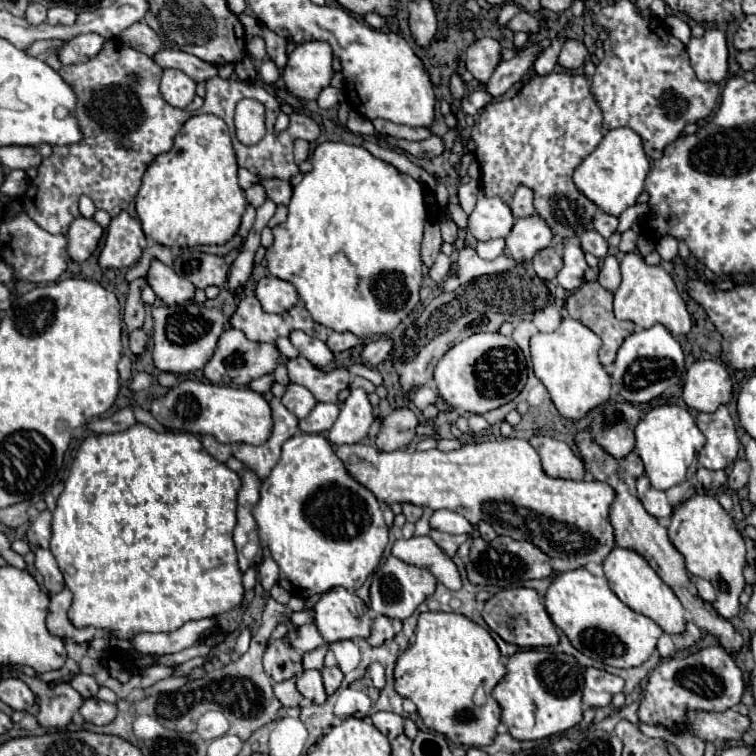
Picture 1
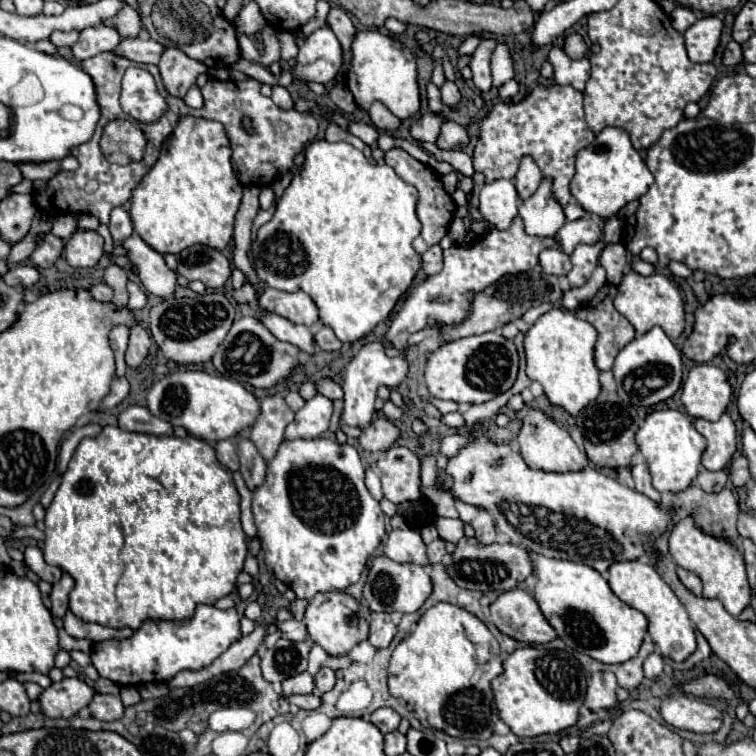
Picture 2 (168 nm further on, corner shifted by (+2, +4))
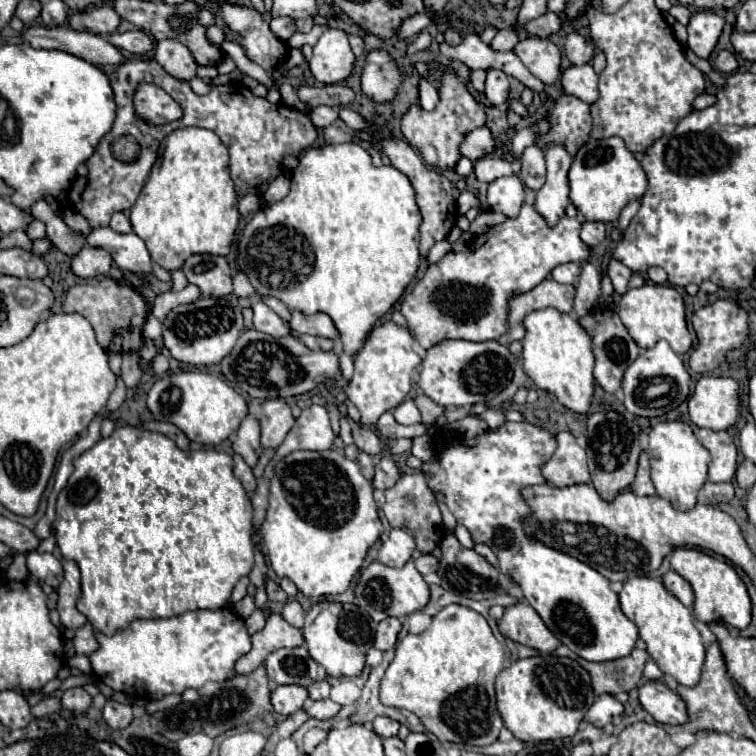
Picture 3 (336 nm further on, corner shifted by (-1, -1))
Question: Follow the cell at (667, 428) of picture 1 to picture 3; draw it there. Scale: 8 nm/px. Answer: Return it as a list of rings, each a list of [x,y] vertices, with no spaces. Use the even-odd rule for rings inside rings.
[[[660,422],[650,430],[648,458],[652,468],[652,482],[656,494],[666,498],[674,508],[688,510],[696,504],[696,494],[706,482],[708,472],[708,450],[698,442],[692,428],[684,422]]]

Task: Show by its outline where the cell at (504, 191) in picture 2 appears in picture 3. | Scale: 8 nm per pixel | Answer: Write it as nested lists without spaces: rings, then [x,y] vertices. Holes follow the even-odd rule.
[[[518,176],[498,178],[488,186],[488,210],[500,212],[506,218],[516,218],[524,204],[524,186]]]

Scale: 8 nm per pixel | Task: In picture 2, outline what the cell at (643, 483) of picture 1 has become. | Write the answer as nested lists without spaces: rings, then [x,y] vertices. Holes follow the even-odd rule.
[[[637,463],[631,467],[631,473],[633,473],[633,479],[635,479],[635,489],[643,495],[647,495],[649,499],[661,503],[661,493],[651,485],[651,475],[649,475],[649,469],[645,463]]]

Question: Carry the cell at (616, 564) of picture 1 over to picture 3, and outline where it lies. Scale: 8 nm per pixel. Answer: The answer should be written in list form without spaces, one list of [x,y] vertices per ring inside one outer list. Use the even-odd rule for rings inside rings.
[[[636,576],[624,582],[624,588],[618,598],[622,612],[638,626],[640,638],[648,646],[646,650],[660,666],[660,670],[674,676],[678,684],[696,686],[704,664],[704,644],[700,640],[700,632],[692,622],[690,612],[680,604],[680,600],[666,590],[660,578],[648,576]]]

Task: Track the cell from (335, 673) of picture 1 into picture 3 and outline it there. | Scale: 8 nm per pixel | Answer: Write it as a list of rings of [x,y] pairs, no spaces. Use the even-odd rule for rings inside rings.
[[[320,680],[312,686],[308,686],[308,694],[312,700],[322,700],[322,698],[328,698],[330,696],[330,684],[328,680]]]

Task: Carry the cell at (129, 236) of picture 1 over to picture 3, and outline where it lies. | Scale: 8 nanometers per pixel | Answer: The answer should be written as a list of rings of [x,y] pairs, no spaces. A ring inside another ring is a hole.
[[[116,212],[110,220],[110,228],[114,232],[120,232],[120,234],[128,234],[132,232],[132,224],[130,224],[130,218],[124,214],[124,212]]]

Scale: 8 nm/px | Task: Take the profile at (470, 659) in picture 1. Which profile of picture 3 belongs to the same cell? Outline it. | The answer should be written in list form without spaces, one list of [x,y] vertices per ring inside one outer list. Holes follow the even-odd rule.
[[[450,604],[442,608],[434,618],[426,632],[422,634],[408,634],[400,640],[396,648],[396,656],[390,662],[382,686],[380,686],[380,700],[386,706],[406,708],[414,712],[424,728],[436,734],[440,740],[448,742],[464,742],[470,746],[486,746],[498,738],[502,718],[496,710],[496,696],[494,696],[494,680],[504,670],[504,648],[494,638],[486,618],[466,606]]]

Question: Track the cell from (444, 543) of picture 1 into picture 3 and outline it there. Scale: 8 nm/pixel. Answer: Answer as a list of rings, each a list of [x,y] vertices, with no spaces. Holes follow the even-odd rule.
[[[424,554],[424,556],[418,556],[416,558],[416,568],[420,574],[430,574],[430,572],[436,572],[438,570],[438,558],[432,556],[432,554]]]

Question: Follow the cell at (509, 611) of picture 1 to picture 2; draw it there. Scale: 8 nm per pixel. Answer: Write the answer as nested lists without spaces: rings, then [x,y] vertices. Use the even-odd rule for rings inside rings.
[[[511,589],[491,603],[489,621],[505,635],[523,643],[549,643],[557,637],[537,601],[523,589]]]

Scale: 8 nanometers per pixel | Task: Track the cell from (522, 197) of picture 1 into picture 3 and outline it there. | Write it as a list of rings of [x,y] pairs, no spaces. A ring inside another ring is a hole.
[[[528,146],[524,150],[520,178],[522,178],[522,184],[534,192],[538,192],[544,186],[546,164],[544,164],[544,152],[538,146]]]

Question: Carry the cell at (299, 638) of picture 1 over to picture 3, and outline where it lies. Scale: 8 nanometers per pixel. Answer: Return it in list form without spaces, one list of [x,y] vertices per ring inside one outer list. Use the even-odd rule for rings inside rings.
[[[270,614],[264,630],[252,636],[252,648],[248,654],[240,656],[234,664],[236,674],[248,674],[254,668],[262,666],[266,656],[278,648],[296,648],[304,644],[302,630],[290,626],[280,614]]]

